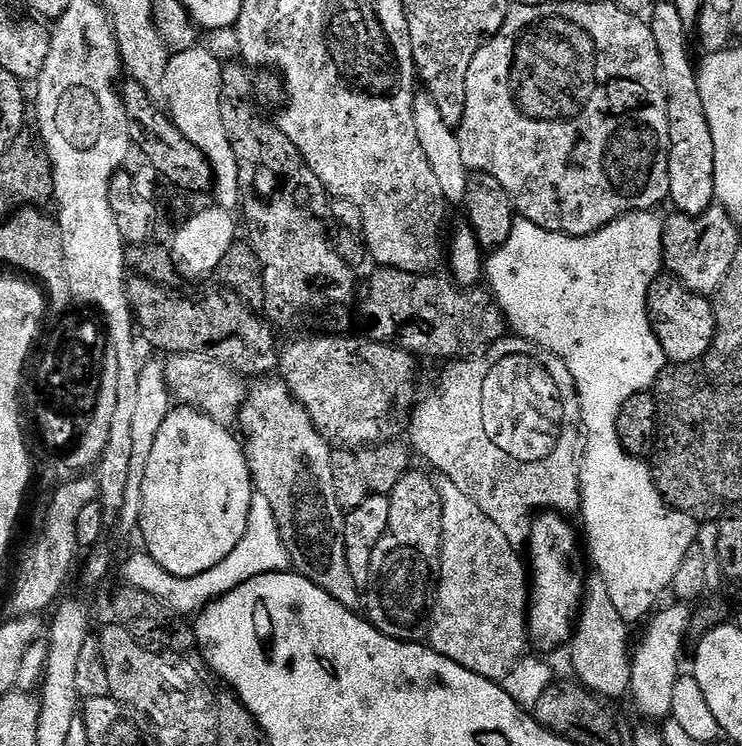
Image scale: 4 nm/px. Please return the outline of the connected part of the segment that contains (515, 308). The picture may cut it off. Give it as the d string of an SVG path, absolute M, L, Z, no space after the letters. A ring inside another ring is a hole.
M655 211L650 212L632 212L628 216L620 216L614 222L610 222L605 228L600 228L596 232L591 232L589 236L564 236L561 232L547 232L542 230L542 226L534 226L534 222L523 218L513 219L510 238L501 248L495 249L486 260L486 284L493 296L496 297L497 304L504 312L504 318L509 329L512 328L517 337L522 340L528 340L531 344L537 344L539 348L544 348L547 352L553 352L559 360L570 370L570 374L576 383L576 389L580 395L580 423L582 425L583 435L586 437L586 443L582 448L580 456L580 507L582 517L584 516L584 532L588 535L588 552L592 555L592 564L596 567L596 572L600 575L602 590L610 594L610 602L622 614L622 618L630 626L636 626L636 623L647 621L653 615L654 609L661 603L660 595L671 589L674 582L674 574L678 574L678 566L686 558L696 541L696 528L698 522L686 514L677 512L664 503L660 492L656 489L656 483L652 477L652 469L639 456L631 456L624 450L622 442L618 438L618 414L622 406L631 396L639 392L647 392L659 380L661 372L666 367L664 351L658 342L658 338L652 329L652 323L648 317L648 291L657 276L661 275L662 268L658 261L661 259L664 250L664 221L663 215Z

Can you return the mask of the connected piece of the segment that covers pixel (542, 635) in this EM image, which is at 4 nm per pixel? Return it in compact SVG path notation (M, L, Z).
M551 510L537 515L532 522L530 549L530 632L540 644L552 648L555 644L567 645L572 639L574 621L586 595L584 572L580 569L580 556L571 540L572 528L563 515Z

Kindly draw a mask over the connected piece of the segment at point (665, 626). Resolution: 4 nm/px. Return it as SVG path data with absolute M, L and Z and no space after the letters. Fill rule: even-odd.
M672 602L669 608L661 607L647 621L648 629L640 640L640 646L631 653L632 686L630 700L640 707L645 721L660 722L671 717L674 706L674 686L680 681L680 655L684 652L684 639L690 636L693 609L684 602Z

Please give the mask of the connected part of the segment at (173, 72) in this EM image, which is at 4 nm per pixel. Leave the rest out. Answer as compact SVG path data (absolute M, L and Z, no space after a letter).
M197 46L169 55L168 65L166 66L166 78L164 79L163 103L166 105L166 111L172 117L173 122L182 130L202 154L212 167L212 178L214 181L215 203L219 207L226 209L230 213L235 213L241 207L240 183L238 182L238 162L234 158L234 150L230 146L230 138L226 138L226 126L222 126L222 110L220 109L220 83L222 82L222 60L219 60L212 52L207 52L203 46Z

